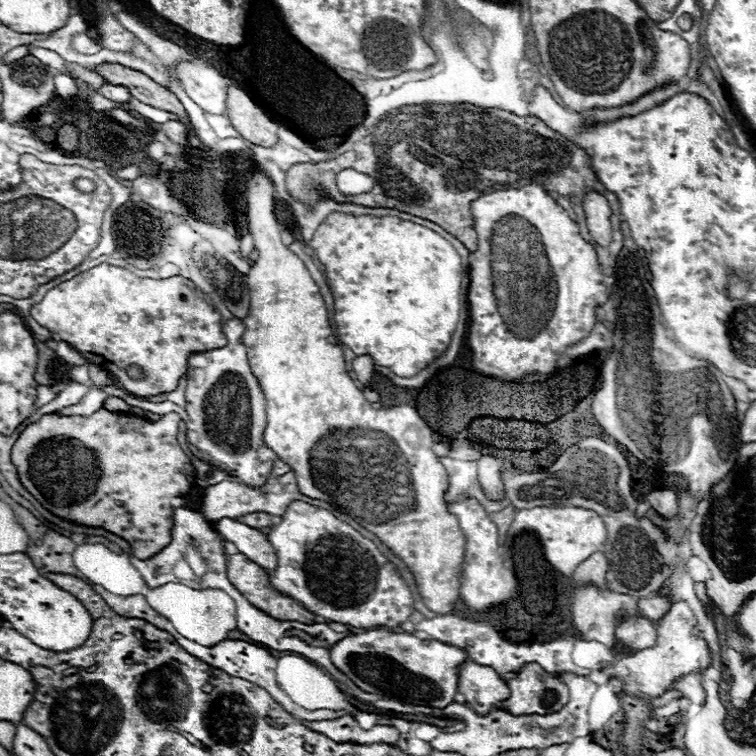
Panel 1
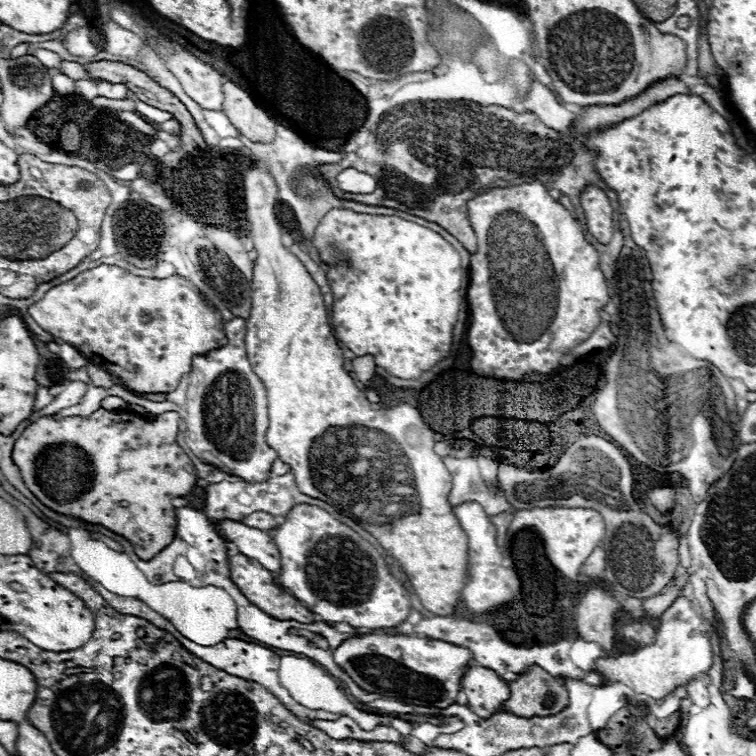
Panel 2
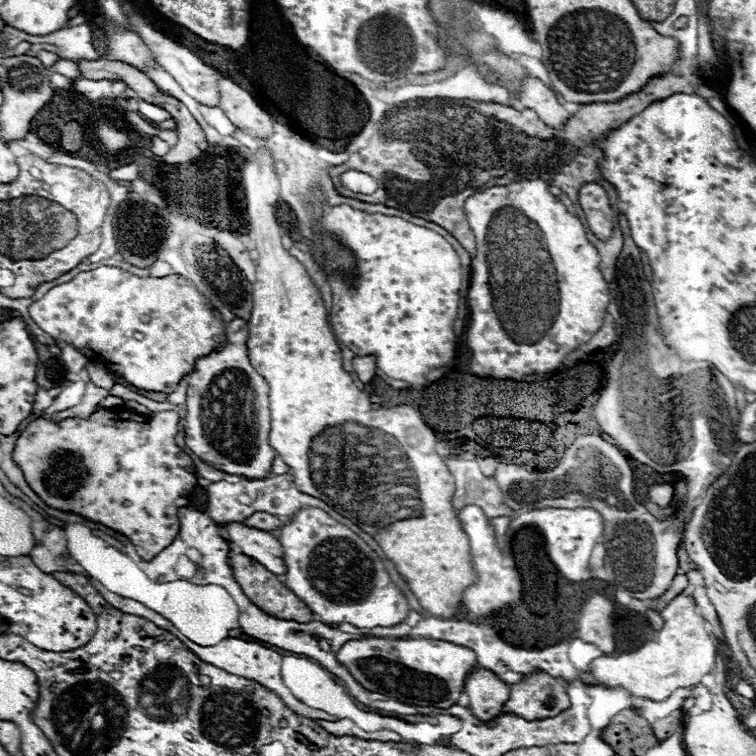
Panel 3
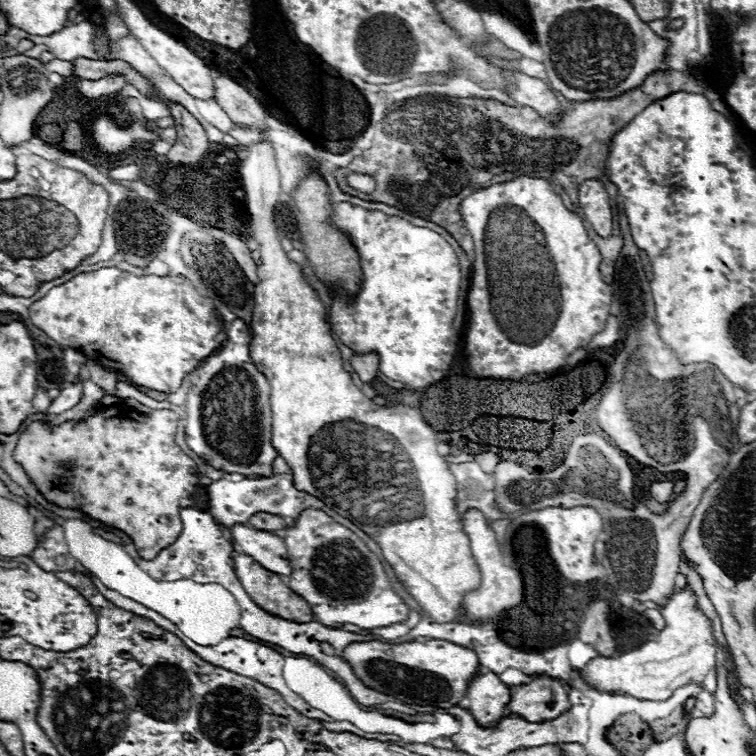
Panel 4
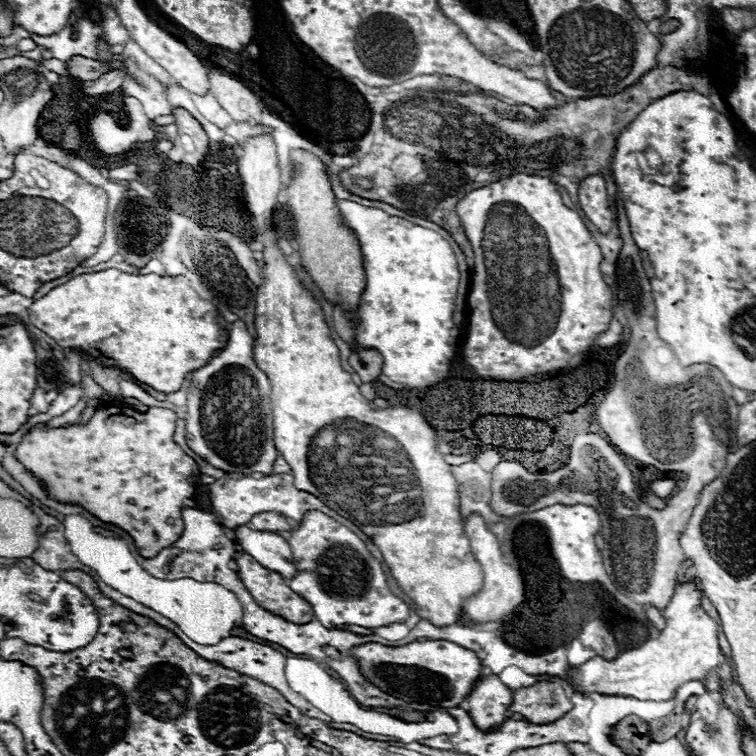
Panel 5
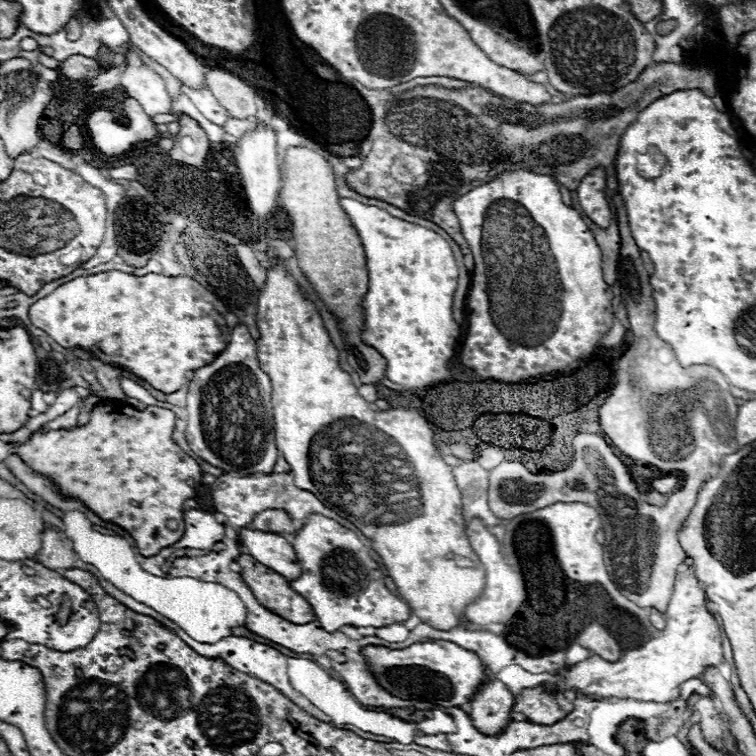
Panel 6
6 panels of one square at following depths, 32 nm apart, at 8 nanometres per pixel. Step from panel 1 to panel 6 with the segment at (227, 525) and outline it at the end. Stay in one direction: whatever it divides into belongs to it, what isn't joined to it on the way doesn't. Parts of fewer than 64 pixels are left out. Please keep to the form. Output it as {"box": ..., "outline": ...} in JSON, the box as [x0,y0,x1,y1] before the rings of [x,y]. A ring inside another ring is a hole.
{"box":[238,528,300,580],"outline":[[[242,528],[238,532],[238,542],[246,554],[256,558],[266,568],[278,572],[286,580],[300,576],[300,566],[296,562],[292,544],[280,534]]]}

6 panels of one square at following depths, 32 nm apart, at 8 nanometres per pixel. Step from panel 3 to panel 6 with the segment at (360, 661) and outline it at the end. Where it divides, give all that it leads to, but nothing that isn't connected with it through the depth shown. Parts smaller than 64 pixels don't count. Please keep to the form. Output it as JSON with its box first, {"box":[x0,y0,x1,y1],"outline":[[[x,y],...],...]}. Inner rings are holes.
{"box":[360,640,486,706],"outline":[[[432,640],[432,642],[416,642],[408,648],[392,650],[386,646],[364,646],[360,654],[366,660],[368,672],[376,678],[376,682],[402,700],[418,700],[430,702],[434,706],[460,706],[468,702],[476,688],[486,680],[482,660],[462,646],[456,646],[448,640]]]}

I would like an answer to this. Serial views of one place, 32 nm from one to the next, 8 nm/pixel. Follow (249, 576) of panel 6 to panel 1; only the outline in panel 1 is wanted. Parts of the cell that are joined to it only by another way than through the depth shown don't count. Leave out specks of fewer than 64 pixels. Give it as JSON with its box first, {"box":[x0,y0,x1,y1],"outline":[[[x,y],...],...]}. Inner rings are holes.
{"box":[226,554,316,624],"outline":[[[232,554],[232,556],[226,556],[226,576],[230,580],[230,584],[252,604],[256,606],[258,610],[266,612],[268,616],[276,618],[276,620],[290,620],[290,622],[302,622],[302,624],[314,624],[316,622],[316,616],[312,612],[308,612],[304,606],[300,606],[296,600],[280,594],[278,590],[274,590],[270,586],[270,580],[268,580],[268,574],[262,566],[254,564],[252,560],[244,558],[244,554]]]}

